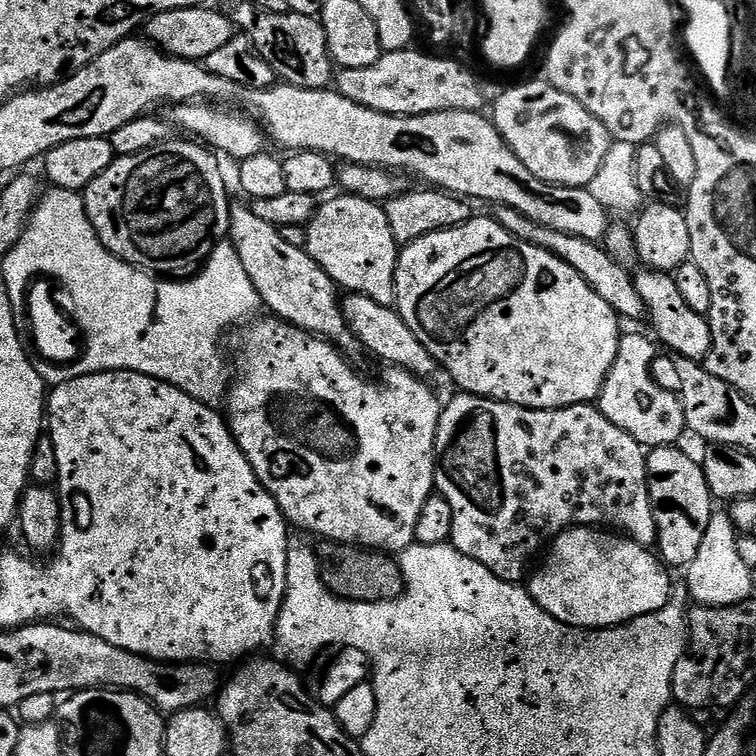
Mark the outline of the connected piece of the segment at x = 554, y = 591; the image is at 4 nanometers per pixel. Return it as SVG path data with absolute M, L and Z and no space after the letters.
M573 526L551 541L547 552L548 557L541 562L536 573L531 573L532 581L530 576L526 587L534 602L538 602L546 614L567 628L616 628L619 624L630 623L634 618L662 610L674 595L672 580L668 577L669 569L661 563L657 553L623 534L597 530L592 526Z

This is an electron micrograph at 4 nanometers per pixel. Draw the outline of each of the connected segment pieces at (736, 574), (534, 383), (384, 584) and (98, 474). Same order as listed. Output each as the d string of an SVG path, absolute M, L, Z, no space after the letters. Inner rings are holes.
M713 511L710 526L706 526L706 535L702 537L702 546L698 546L698 554L694 554L694 562L686 569L688 575L688 592L696 599L697 605L705 608L728 608L732 604L742 604L753 595L752 576L749 566L742 562L738 554L738 546L734 539L734 525L727 511Z
M487 215L470 218L457 228L447 228L434 234L426 234L418 238L413 244L405 244L399 249L396 262L396 299L394 307L400 317L418 334L418 342L430 350L430 354L441 369L444 368L452 375L452 380L457 384L461 393L470 396L483 396L485 400L501 400L503 404L516 404L520 408L569 408L575 404L592 404L599 397L602 386L614 366L614 358L618 354L618 346L622 335L621 317L607 304L594 290L562 258L552 252L527 244L516 236L510 235L498 223Z
M328 546L322 552L324 586L333 596L354 604L386 604L404 595L404 575L391 555L359 546Z
M92 372L88 376L79 376L70 382L62 382L55 385L46 396L46 432L52 438L52 445L56 451L56 461L58 462L58 474L55 479L58 485L58 495L61 506L61 526L58 543L58 553L64 559L64 573L60 580L64 583L64 588L68 591L68 612L72 615L71 623L77 629L94 634L98 638L106 638L110 646L122 646L122 650L130 650L139 656L149 656L152 660L163 660L165 662L217 662L216 660L236 660L239 656L247 657L249 654L256 654L260 647L267 640L273 637L276 630L276 619L280 613L280 608L284 604L286 594L286 550L290 533L290 525L285 520L279 508L275 507L271 499L263 495L256 496L252 500L252 508L240 508L240 503L247 498L254 488L252 467L248 465L248 459L242 454L242 450L236 444L236 437L233 436L231 428L228 427L227 419L223 415L216 413L215 407L203 404L200 400L195 400L190 394L186 394L180 388L175 388L172 384L167 384L161 380L156 380L153 376L138 374L137 372Z

